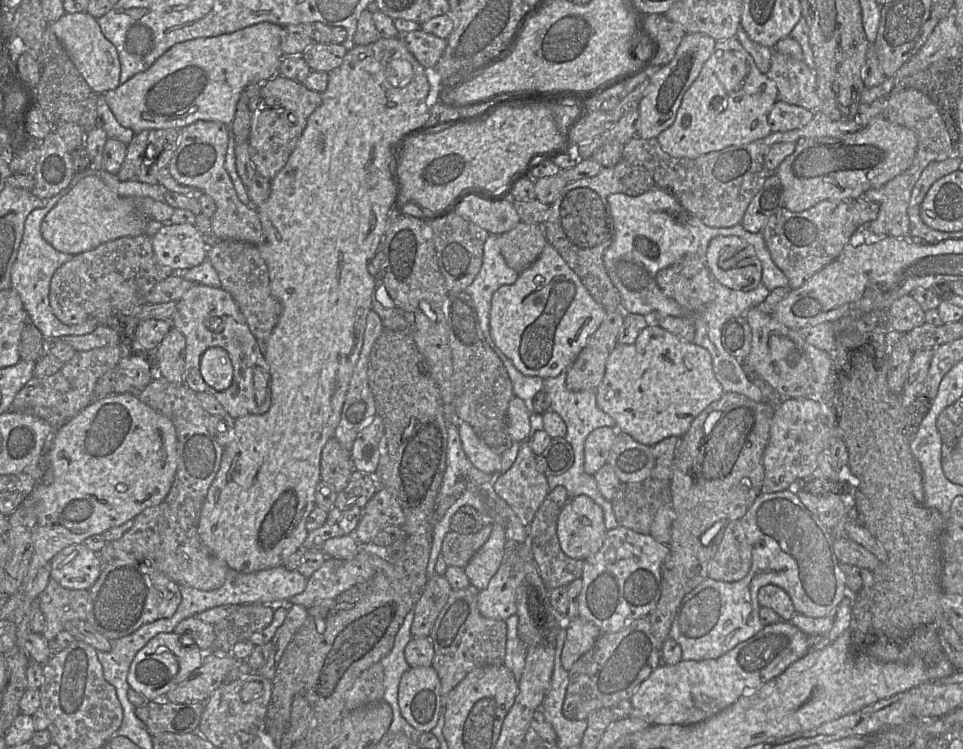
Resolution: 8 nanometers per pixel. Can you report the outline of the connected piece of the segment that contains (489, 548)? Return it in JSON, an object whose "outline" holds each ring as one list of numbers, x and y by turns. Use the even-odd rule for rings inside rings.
{"outline":[[492,523,490,537,464,567,470,585,479,591,485,589,503,562,505,550,505,528,500,523]]}

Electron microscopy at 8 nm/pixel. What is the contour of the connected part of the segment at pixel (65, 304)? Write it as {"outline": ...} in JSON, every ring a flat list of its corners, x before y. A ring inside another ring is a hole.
{"outline":[[146,233,136,237,120,237,76,255,62,264,50,282,49,302,56,318,65,325,78,325,94,319,107,325,116,314,146,304,151,289,174,271,160,265,152,247,152,237]]}

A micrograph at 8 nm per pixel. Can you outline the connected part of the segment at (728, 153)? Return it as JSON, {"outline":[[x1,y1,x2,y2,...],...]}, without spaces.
{"outline":[[883,99,861,103,852,120,835,121,816,112,804,127,770,135,742,145,729,146,697,158,675,158,665,153,656,138,633,137,624,144,622,160,645,167,652,175,655,186,672,194,693,216,706,226,727,228,739,225,753,197,771,174,764,163,764,157,771,146,784,142,797,142,803,138,844,136,855,132,881,115]]}

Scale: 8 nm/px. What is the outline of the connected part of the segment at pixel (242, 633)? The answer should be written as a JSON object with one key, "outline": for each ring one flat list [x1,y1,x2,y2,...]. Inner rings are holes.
{"outline":[[242,604,224,619,213,624,213,651,231,653,232,647,265,627,273,619,274,609,267,604]]}

